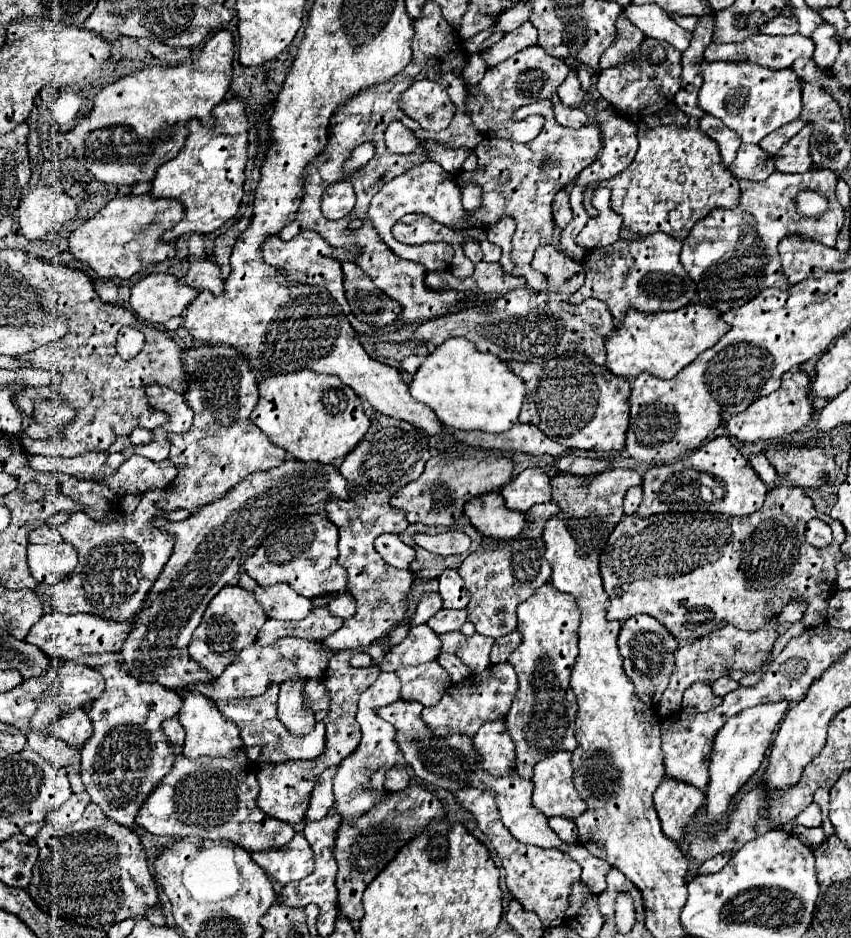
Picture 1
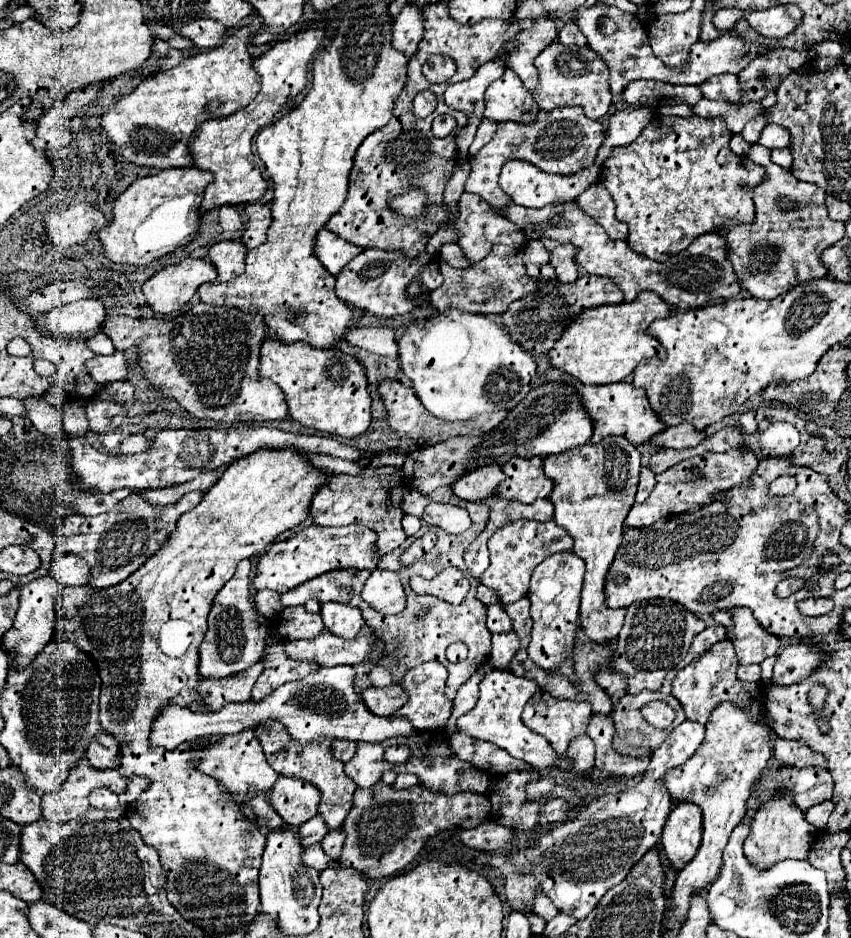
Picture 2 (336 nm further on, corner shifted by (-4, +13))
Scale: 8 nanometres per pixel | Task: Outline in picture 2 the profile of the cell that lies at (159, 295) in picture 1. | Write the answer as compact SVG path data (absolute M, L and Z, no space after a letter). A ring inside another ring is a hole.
M183 259L179 265L167 265L143 283L143 295L155 313L169 315L183 309L199 285L215 281L217 271L205 259Z

